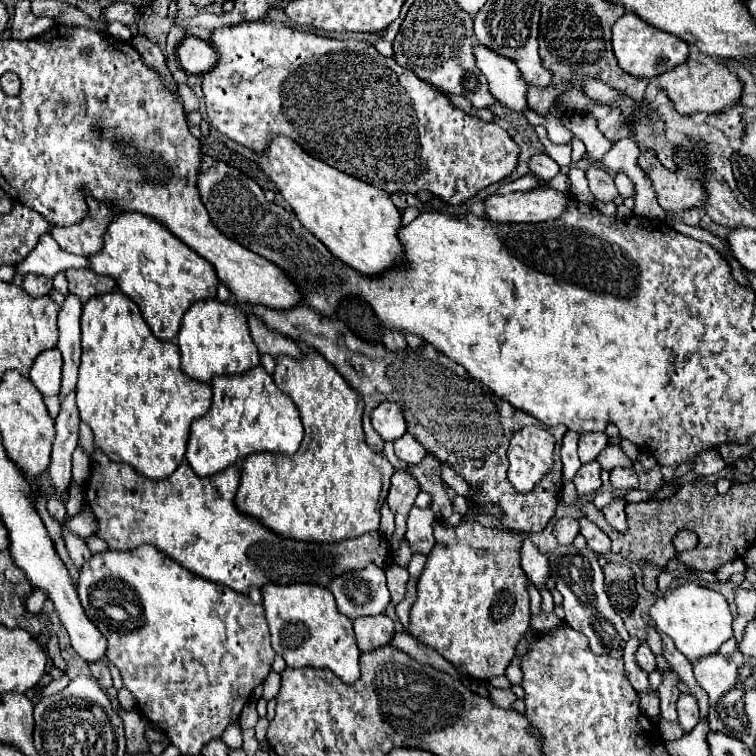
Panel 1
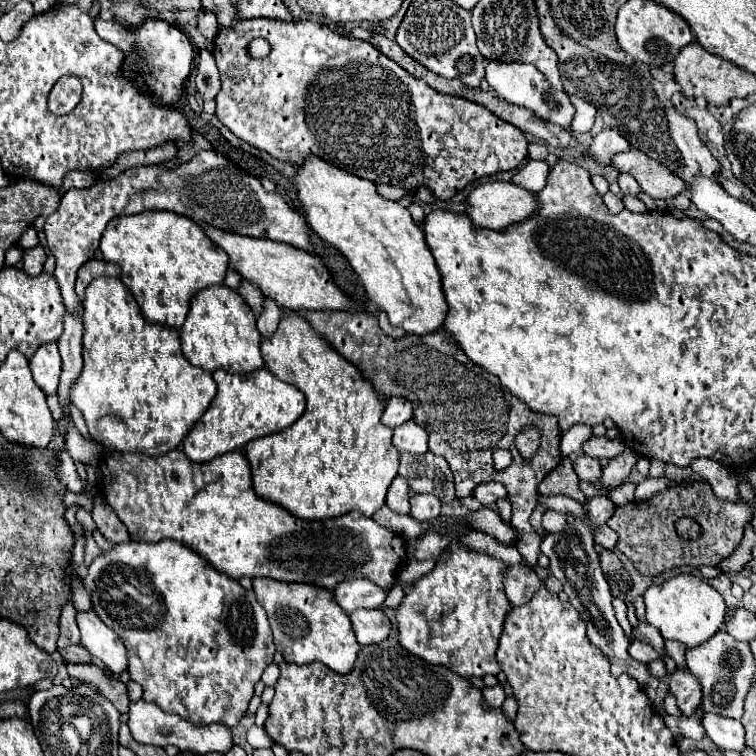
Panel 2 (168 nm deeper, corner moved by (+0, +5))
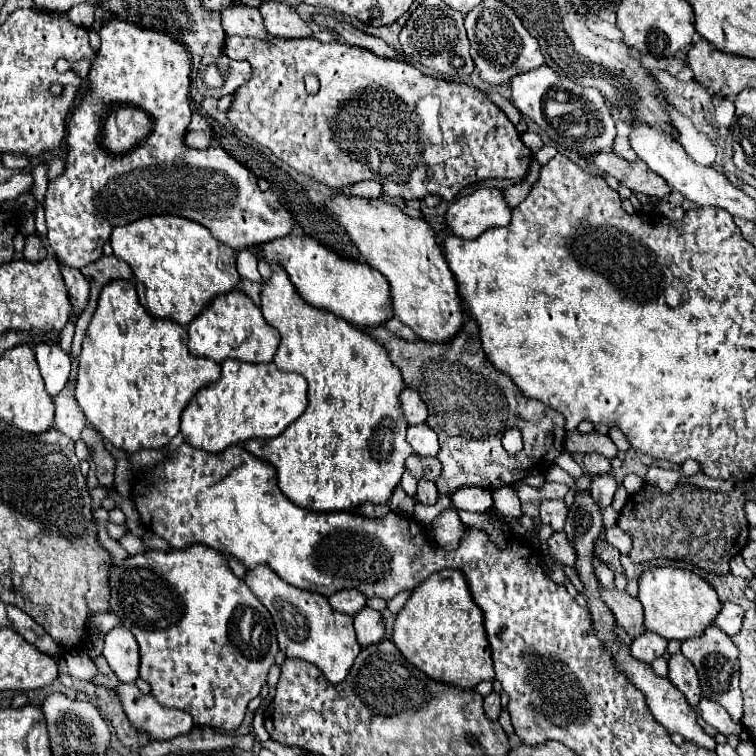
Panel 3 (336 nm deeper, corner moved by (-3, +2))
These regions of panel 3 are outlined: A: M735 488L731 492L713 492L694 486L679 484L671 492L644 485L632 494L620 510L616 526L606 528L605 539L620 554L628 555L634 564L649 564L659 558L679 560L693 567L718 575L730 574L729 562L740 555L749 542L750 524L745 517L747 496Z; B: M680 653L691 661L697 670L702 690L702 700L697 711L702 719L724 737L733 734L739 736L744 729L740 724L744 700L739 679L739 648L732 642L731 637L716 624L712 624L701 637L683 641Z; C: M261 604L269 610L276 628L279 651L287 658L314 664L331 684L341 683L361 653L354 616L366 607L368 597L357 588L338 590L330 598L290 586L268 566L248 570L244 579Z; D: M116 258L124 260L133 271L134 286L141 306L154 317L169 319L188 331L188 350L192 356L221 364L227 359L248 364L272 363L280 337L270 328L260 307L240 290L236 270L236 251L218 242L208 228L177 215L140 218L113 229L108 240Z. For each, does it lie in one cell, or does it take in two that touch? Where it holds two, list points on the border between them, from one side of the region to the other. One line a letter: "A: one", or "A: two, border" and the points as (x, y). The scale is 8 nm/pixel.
A: two, border (616, 526), (618, 525), (630, 537), (631, 547), (628, 554)
B: two, border (702, 698), (707, 697), (716, 701), (734, 721), (739, 723)
C: two, border (328, 598), (330, 605), (334, 609), (353, 617)
D: two, border (238, 288), (229, 289), (225, 293), (219, 293), (185, 328)

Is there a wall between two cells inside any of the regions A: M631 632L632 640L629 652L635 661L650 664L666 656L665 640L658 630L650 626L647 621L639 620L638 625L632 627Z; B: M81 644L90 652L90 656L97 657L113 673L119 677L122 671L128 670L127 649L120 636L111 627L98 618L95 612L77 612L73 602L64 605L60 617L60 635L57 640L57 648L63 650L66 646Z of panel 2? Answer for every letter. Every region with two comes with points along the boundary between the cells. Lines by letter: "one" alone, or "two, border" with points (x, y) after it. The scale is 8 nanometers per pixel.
A: two, border (632, 639), (647, 642), (661, 657)
B: two, border (77, 612), (75, 614), (75, 621), (81, 643)

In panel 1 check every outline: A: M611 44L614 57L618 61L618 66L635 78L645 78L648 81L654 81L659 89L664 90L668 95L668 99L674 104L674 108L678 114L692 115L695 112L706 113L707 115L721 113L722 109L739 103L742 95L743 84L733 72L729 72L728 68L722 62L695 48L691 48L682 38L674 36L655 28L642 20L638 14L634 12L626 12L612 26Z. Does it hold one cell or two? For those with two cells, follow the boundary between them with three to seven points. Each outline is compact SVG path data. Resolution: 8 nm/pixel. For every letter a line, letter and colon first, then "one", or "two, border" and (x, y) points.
A: two, border (690, 47), (684, 61), (667, 69), (655, 80)

